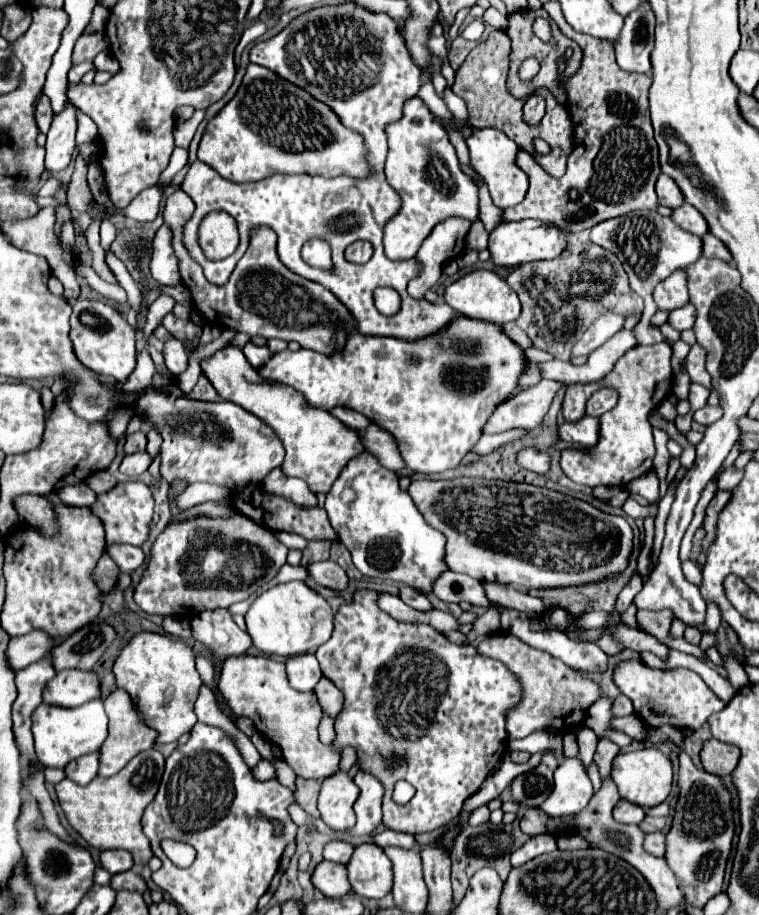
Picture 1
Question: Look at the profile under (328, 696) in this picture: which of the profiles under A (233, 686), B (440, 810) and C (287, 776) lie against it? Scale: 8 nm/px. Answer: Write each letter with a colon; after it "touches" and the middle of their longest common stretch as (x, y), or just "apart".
A: touches (318, 700)
B: touches (339, 690)
C: apart

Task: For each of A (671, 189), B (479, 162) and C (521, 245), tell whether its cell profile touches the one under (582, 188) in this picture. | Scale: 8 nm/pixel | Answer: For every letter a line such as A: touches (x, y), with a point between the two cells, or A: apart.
A: touches (655, 191)
B: touches (527, 180)
C: touches (537, 220)

